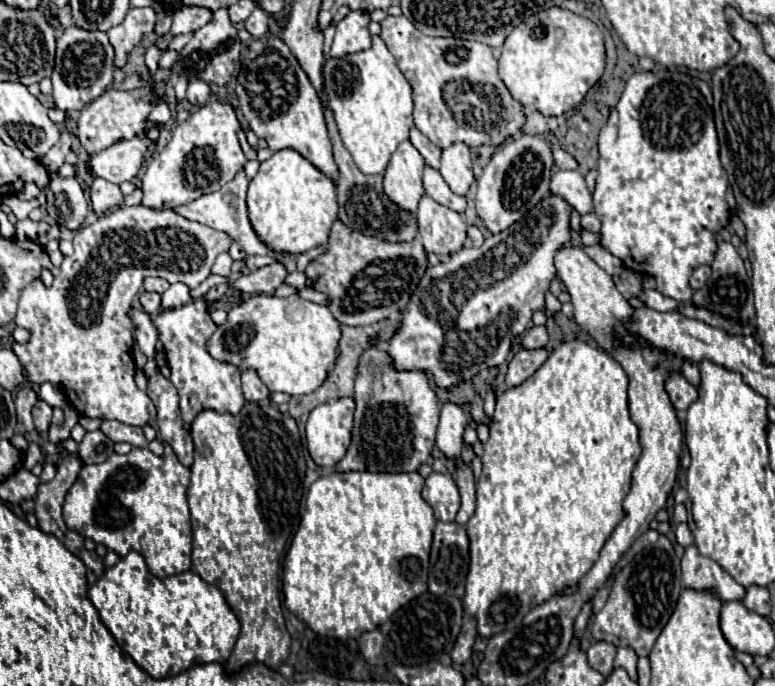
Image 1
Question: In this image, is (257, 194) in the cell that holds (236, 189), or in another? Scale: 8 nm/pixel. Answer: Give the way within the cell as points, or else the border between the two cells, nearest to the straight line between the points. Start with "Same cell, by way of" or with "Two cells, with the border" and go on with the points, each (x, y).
Two cells, with the border (249, 180), (246, 203), (252, 229), (254, 229), (258, 239), (266, 247), (269, 247), (276, 253), (281, 253), (283, 256)

